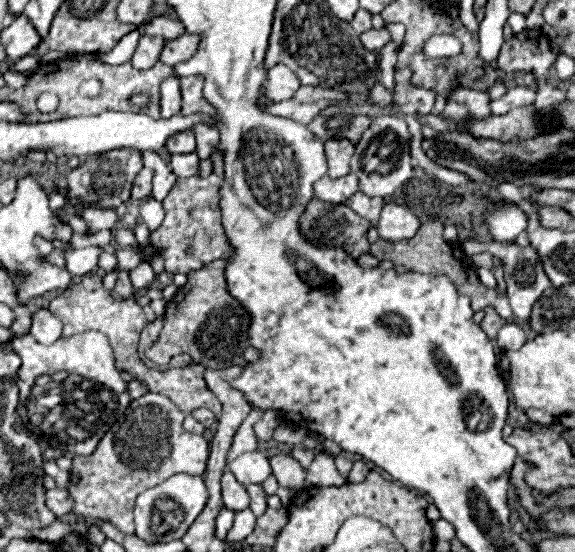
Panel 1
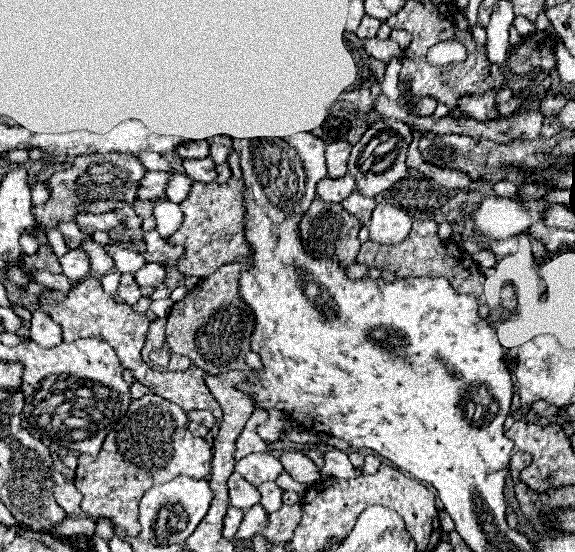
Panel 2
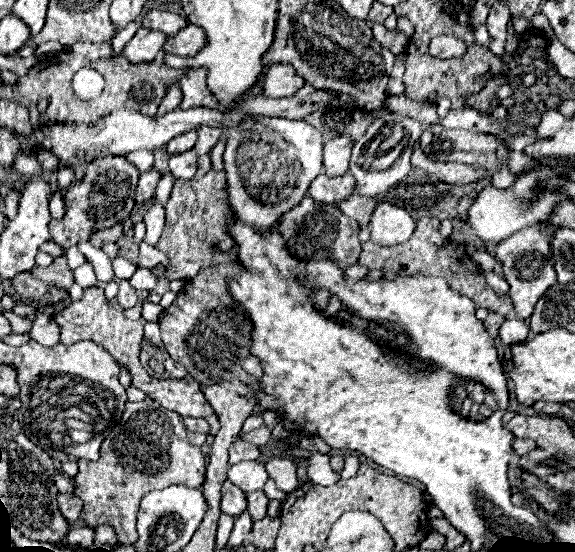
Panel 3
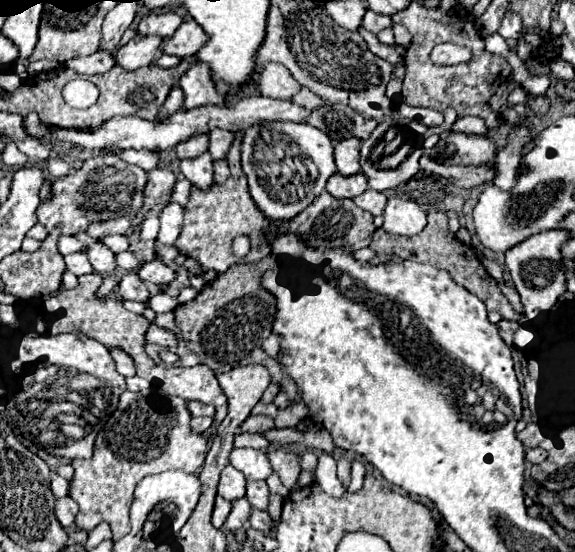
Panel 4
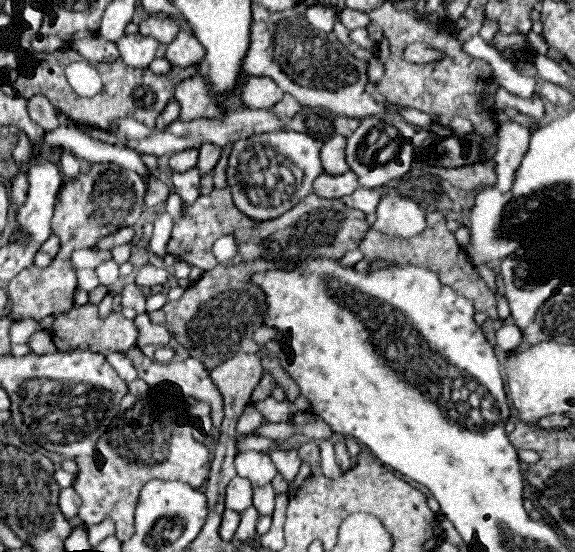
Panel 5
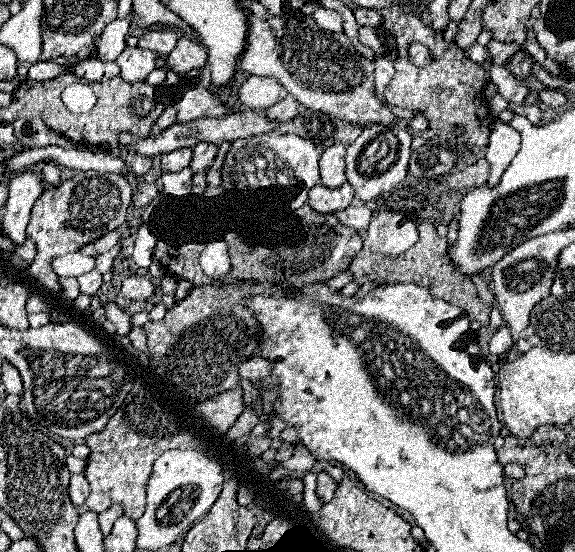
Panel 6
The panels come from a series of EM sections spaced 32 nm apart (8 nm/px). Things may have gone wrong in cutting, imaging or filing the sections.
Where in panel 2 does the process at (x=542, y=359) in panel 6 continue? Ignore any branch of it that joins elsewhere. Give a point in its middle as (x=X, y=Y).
(x=568, y=361)

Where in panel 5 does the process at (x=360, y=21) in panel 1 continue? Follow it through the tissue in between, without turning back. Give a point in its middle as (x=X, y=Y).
(x=354, y=20)

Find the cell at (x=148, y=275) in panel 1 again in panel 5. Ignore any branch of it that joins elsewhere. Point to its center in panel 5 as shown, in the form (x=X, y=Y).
(x=150, y=276)

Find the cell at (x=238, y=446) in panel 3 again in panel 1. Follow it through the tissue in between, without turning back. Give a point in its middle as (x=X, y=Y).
(x=245, y=441)

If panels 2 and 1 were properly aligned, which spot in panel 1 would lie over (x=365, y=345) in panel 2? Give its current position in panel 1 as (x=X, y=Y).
(x=370, y=329)

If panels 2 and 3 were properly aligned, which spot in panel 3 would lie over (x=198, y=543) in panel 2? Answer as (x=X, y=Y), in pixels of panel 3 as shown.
(x=194, y=550)

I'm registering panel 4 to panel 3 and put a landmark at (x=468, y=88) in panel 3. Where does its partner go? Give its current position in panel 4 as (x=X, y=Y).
(x=477, y=92)

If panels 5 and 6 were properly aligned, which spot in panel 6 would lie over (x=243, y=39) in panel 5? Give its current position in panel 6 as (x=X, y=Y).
(x=246, y=39)

